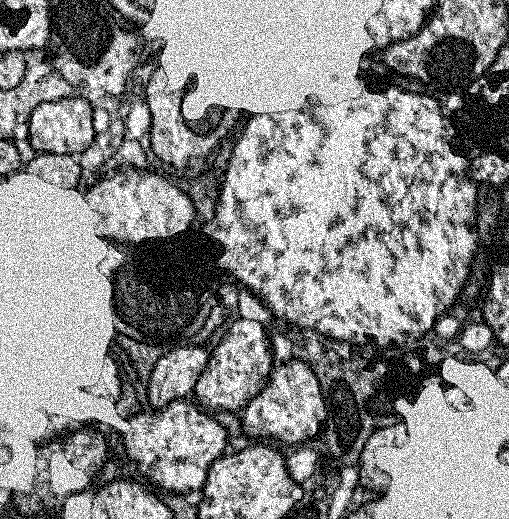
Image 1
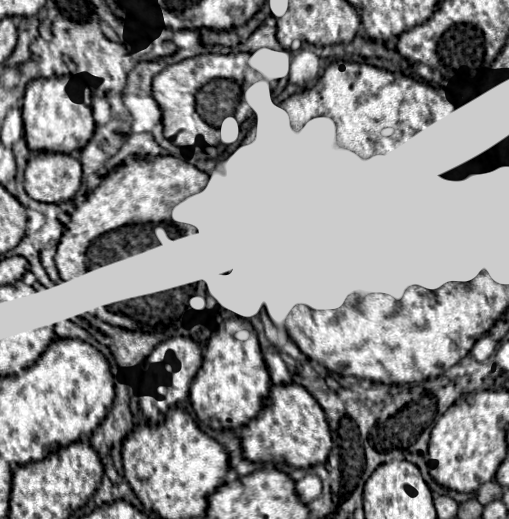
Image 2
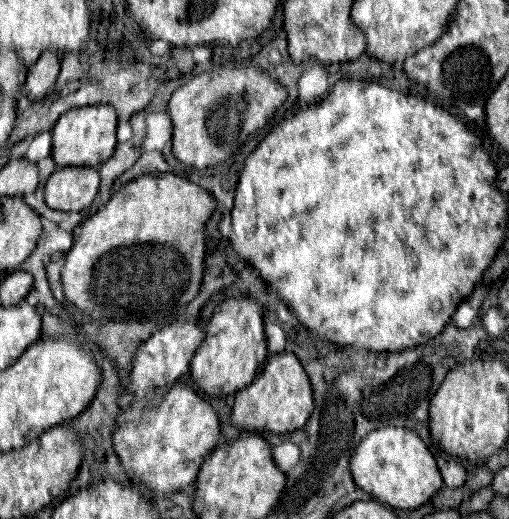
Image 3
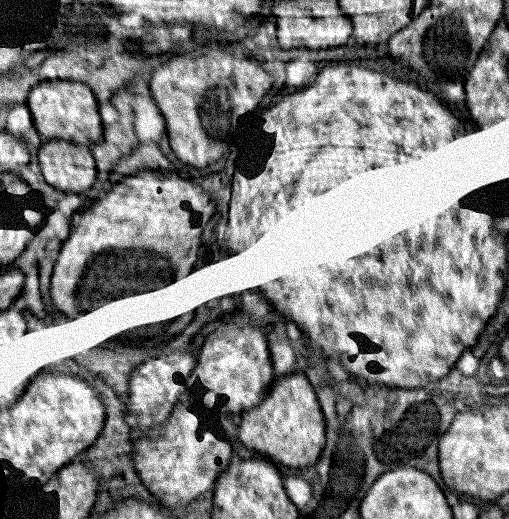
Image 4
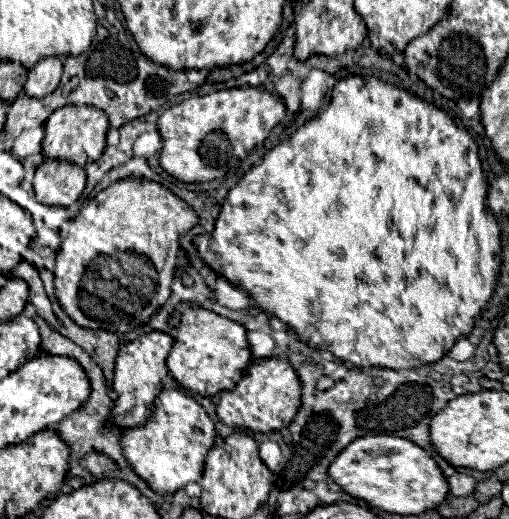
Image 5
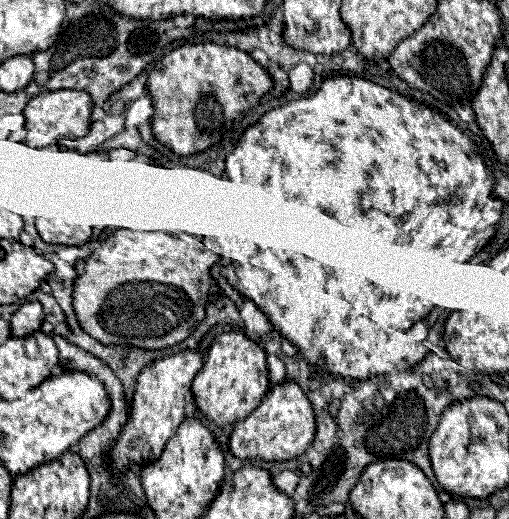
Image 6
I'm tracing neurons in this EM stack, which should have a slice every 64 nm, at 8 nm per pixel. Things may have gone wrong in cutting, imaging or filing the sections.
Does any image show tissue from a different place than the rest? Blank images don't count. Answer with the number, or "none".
none

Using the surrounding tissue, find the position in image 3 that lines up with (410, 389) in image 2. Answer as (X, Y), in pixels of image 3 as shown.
(401, 355)

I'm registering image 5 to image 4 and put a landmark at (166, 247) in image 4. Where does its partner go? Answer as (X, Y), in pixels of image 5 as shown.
(147, 243)

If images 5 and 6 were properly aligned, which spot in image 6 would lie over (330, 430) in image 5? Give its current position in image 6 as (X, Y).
(346, 453)

